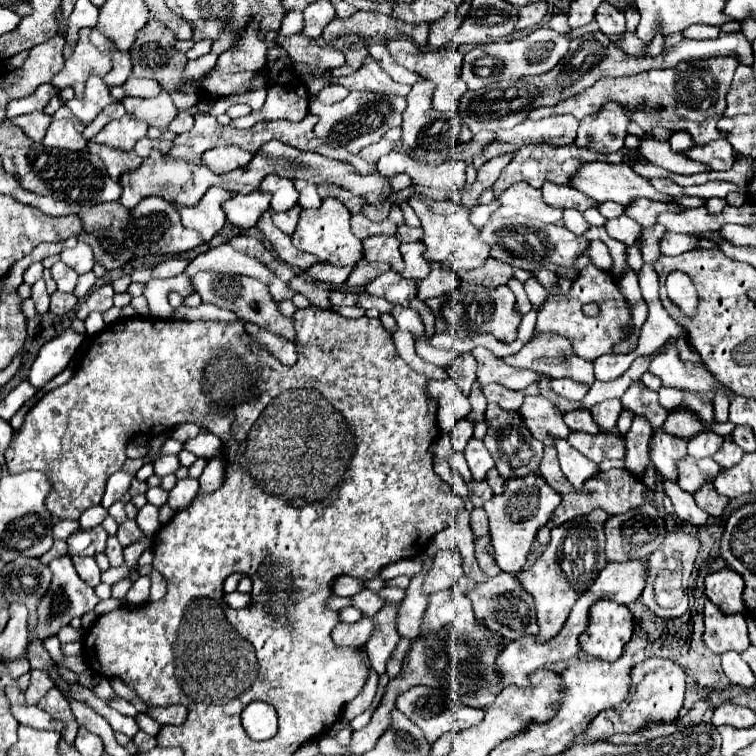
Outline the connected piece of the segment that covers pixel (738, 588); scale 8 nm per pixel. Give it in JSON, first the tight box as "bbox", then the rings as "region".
{"bbox":[705,569,745,615],"region":[[[723,569],[705,577],[705,595],[727,615],[745,611],[743,579],[733,569]]]}

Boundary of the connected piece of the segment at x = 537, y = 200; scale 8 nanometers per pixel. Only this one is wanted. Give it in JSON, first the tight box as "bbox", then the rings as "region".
{"bbox":[492,183,563,226],"region":[[[515,183],[503,195],[497,197],[501,203],[499,211],[496,211],[492,218],[500,219],[505,226],[515,225],[515,218],[533,217],[543,223],[561,223],[563,221],[563,209],[555,209],[543,203],[541,191],[527,185],[527,183]]]}

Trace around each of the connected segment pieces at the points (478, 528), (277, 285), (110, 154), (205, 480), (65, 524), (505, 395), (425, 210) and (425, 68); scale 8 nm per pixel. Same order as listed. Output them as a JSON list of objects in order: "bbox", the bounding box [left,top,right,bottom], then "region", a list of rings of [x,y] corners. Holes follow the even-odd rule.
[{"bbox":[471,507,489,539],"region":[[[475,507],[471,511],[471,523],[473,523],[473,531],[475,531],[475,539],[481,537],[481,535],[487,535],[489,533],[489,527],[487,527],[487,515],[483,509]]]},{"bbox":[185,245,295,301],"region":[[[221,245],[221,247],[209,249],[207,253],[195,257],[189,263],[185,273],[195,275],[197,271],[219,271],[219,273],[249,275],[249,277],[261,279],[269,287],[269,293],[273,295],[275,301],[285,301],[295,295],[295,291],[291,291],[291,287],[285,281],[281,281],[267,265],[233,249],[231,245]]]},{"bbox":[87,141,143,181],"region":[[[89,141],[87,147],[89,147],[89,151],[97,153],[101,157],[101,161],[105,163],[111,179],[115,179],[115,181],[121,177],[121,173],[137,169],[143,161],[141,157],[135,155],[135,151],[119,151],[119,149],[111,149],[107,145],[97,145],[93,141]]]},{"bbox":[199,457,225,493],"region":[[[213,457],[199,477],[199,485],[201,485],[199,491],[209,493],[209,491],[219,489],[223,481],[223,471],[225,471],[225,461],[221,457]]]},{"bbox":[53,519,79,539],"region":[[[63,519],[57,521],[53,527],[53,539],[69,539],[73,535],[73,531],[79,529],[79,521],[71,521],[71,519]]]},{"bbox":[483,385,523,411],"region":[[[485,385],[483,387],[483,395],[487,401],[493,401],[497,405],[501,405],[501,409],[507,409],[507,411],[513,411],[519,407],[519,403],[523,403],[523,393],[521,391],[511,391],[511,389],[505,389],[501,385]]]},{"bbox":[409,197,489,271],"region":[[[409,197],[409,205],[421,219],[421,227],[425,231],[421,241],[427,247],[425,259],[429,263],[441,263],[441,265],[445,265],[445,269],[457,271],[457,269],[475,269],[475,267],[483,265],[483,261],[489,257],[489,245],[475,237],[477,229],[469,223],[467,211],[457,211],[451,215],[437,215],[423,201],[419,201],[415,197]]]},{"bbox":[389,37,467,113],"region":[[[399,37],[399,39],[391,39],[389,41],[389,53],[393,55],[393,59],[397,63],[401,63],[401,59],[403,59],[403,65],[407,69],[411,69],[417,75],[421,75],[423,79],[431,79],[435,83],[433,107],[437,111],[441,111],[441,113],[457,113],[457,103],[459,103],[461,95],[467,91],[467,85],[461,79],[461,61],[463,61],[463,55],[457,49],[453,49],[453,47],[447,47],[447,49],[429,49],[429,51],[415,51],[415,49],[411,51],[411,47],[417,47],[417,45],[409,37]],[[401,47],[405,47],[403,57],[401,57]]]}]

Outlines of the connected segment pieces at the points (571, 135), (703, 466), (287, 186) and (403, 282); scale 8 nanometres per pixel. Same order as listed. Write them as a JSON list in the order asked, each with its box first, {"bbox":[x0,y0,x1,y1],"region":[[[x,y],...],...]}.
[{"bbox":[491,115,579,155],"region":[[[559,115],[555,119],[543,119],[543,121],[523,121],[521,125],[513,127],[509,133],[499,133],[499,137],[491,143],[495,147],[495,155],[503,155],[509,151],[517,151],[523,145],[571,145],[577,135],[579,121],[573,115]]]},{"bbox":[677,457,721,495],"region":[[[685,457],[683,461],[677,463],[679,467],[679,487],[691,495],[695,495],[695,491],[699,491],[699,487],[703,487],[703,483],[709,483],[715,479],[715,475],[719,475],[721,467],[719,463],[715,463],[713,459],[693,459],[693,457]]]},{"bbox":[259,175,297,211],"region":[[[267,175],[261,181],[259,189],[273,195],[273,199],[271,199],[273,211],[287,211],[287,209],[295,207],[295,203],[297,203],[297,189],[293,187],[291,179],[285,179],[279,175]]]},{"bbox":[365,271,417,307],"region":[[[387,271],[387,273],[379,275],[377,279],[373,279],[371,283],[367,283],[365,291],[369,295],[383,297],[393,305],[403,305],[405,307],[409,303],[409,299],[417,295],[417,283],[411,281],[411,279],[403,279],[395,271]]]}]

